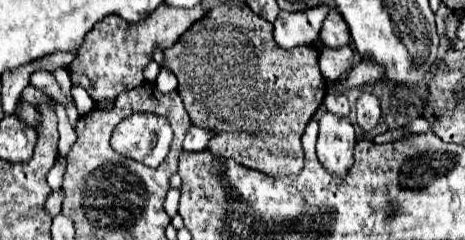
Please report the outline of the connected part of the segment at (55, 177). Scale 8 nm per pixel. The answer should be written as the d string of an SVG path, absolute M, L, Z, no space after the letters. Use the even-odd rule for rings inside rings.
M59 157L59 161L57 161L57 163L55 163L55 167L49 171L49 177L47 177L47 181L49 181L49 187L51 187L51 189L59 189L59 187L61 187L63 171L65 171L65 159L61 159L61 157Z

